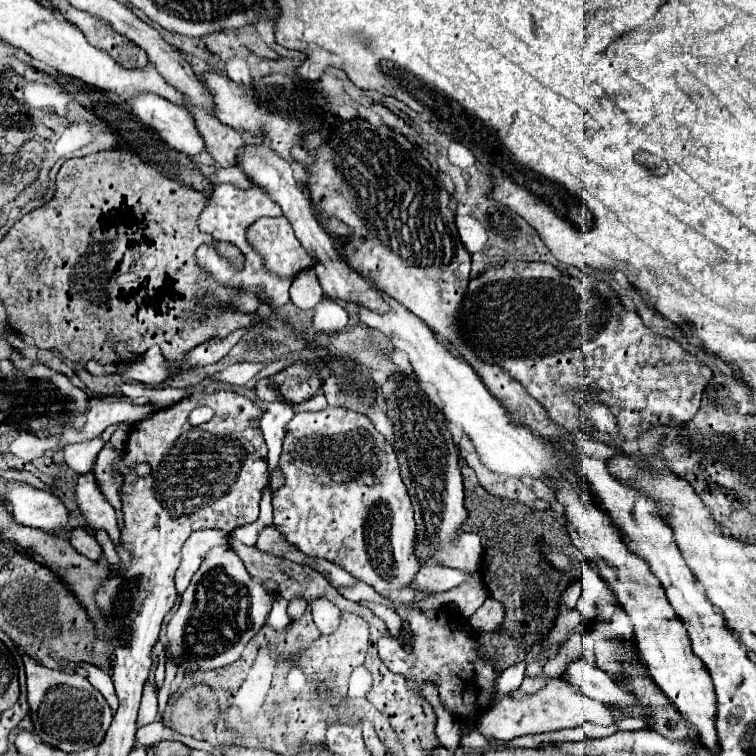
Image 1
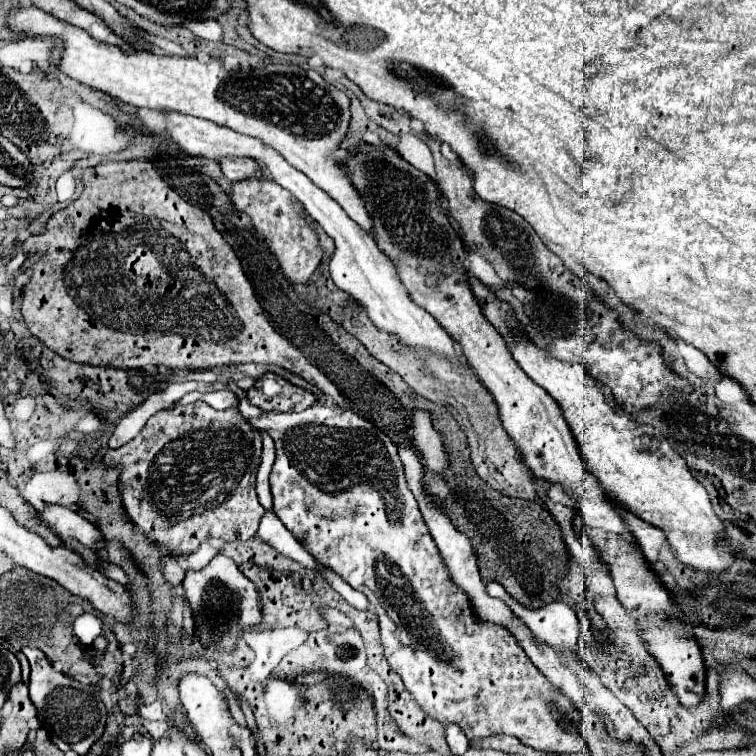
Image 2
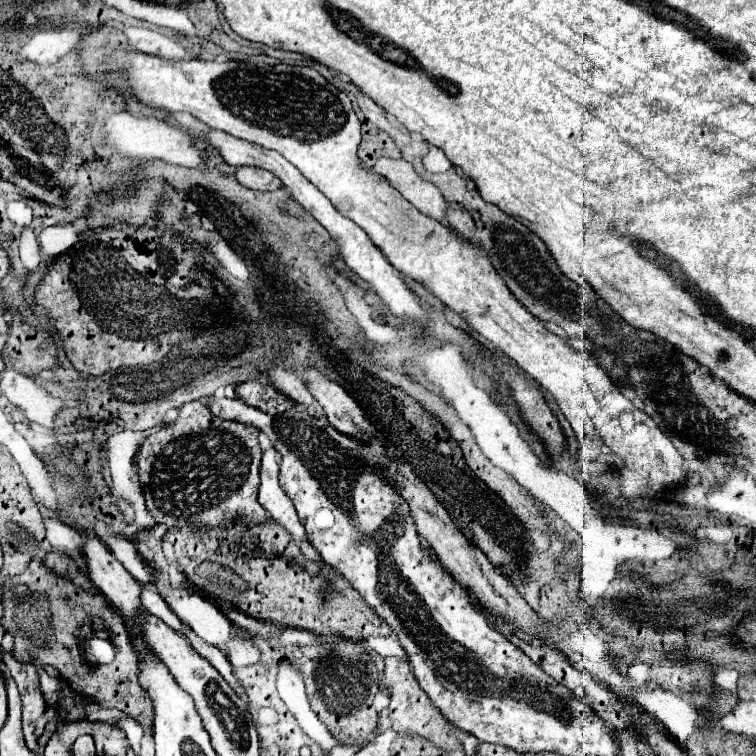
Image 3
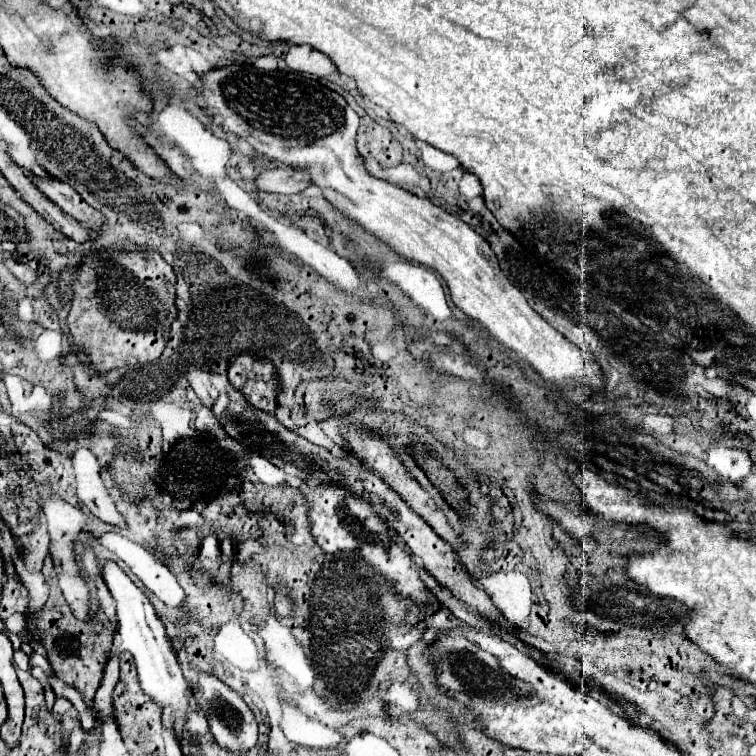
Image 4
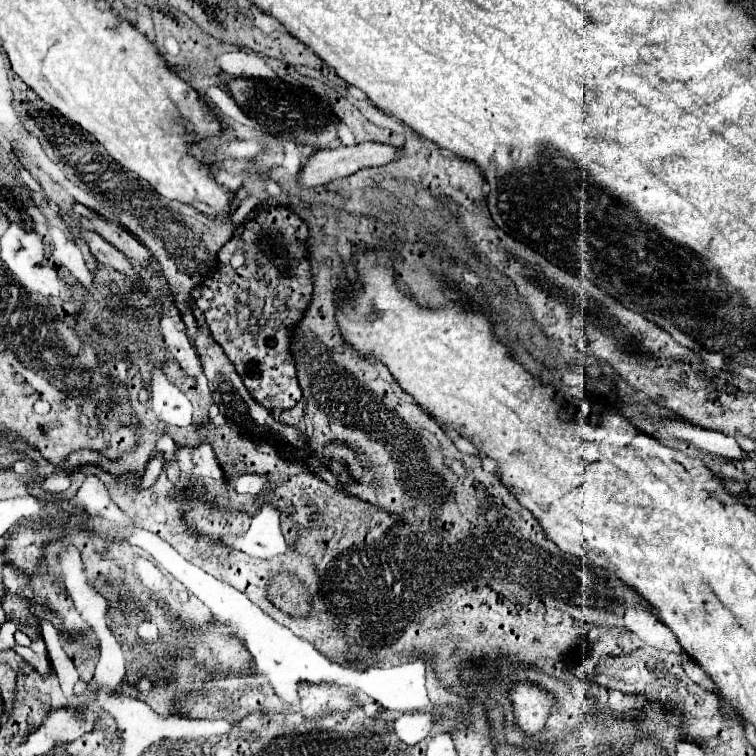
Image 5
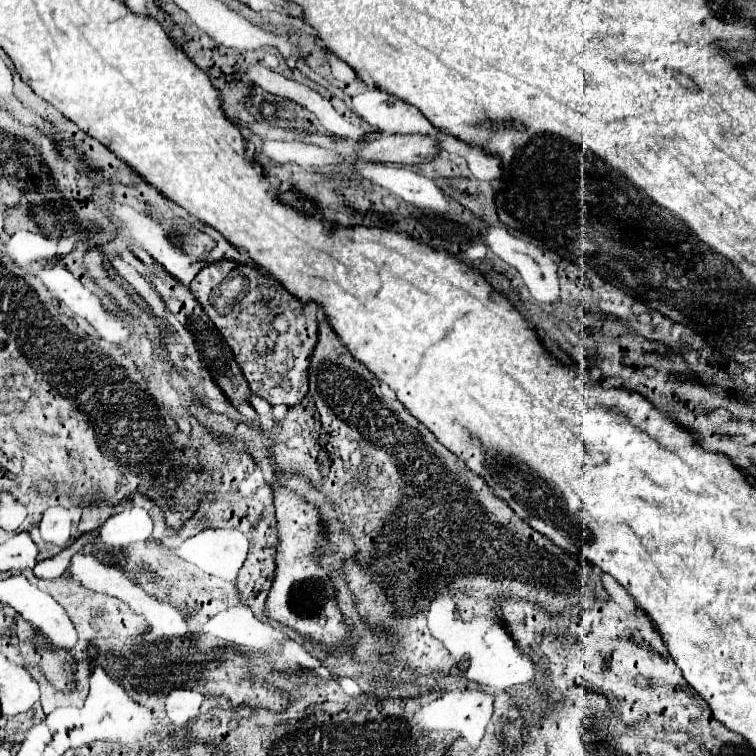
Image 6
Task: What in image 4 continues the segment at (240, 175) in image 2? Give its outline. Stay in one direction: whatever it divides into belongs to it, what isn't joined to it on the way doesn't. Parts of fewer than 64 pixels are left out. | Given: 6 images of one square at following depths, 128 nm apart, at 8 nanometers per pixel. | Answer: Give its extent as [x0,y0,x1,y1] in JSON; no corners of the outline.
[254,168,308,194]

